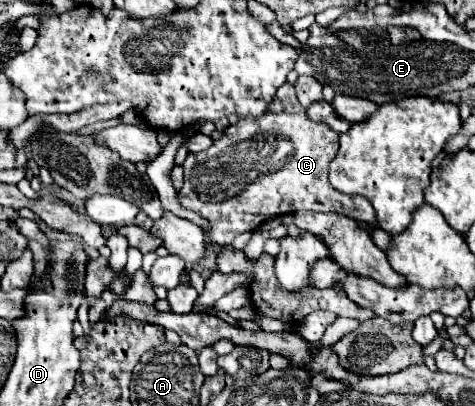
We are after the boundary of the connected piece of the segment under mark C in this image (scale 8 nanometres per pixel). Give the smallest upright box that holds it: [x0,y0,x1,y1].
[151,82,375,270]

